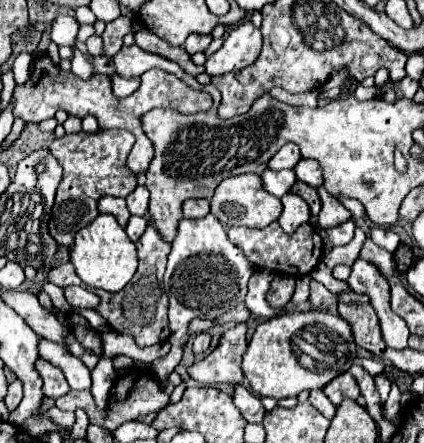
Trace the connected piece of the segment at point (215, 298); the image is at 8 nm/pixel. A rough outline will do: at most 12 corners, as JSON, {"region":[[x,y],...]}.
{"region":[[208,213],[182,219],[164,275],[176,369],[192,319],[244,301],[254,265]]}

